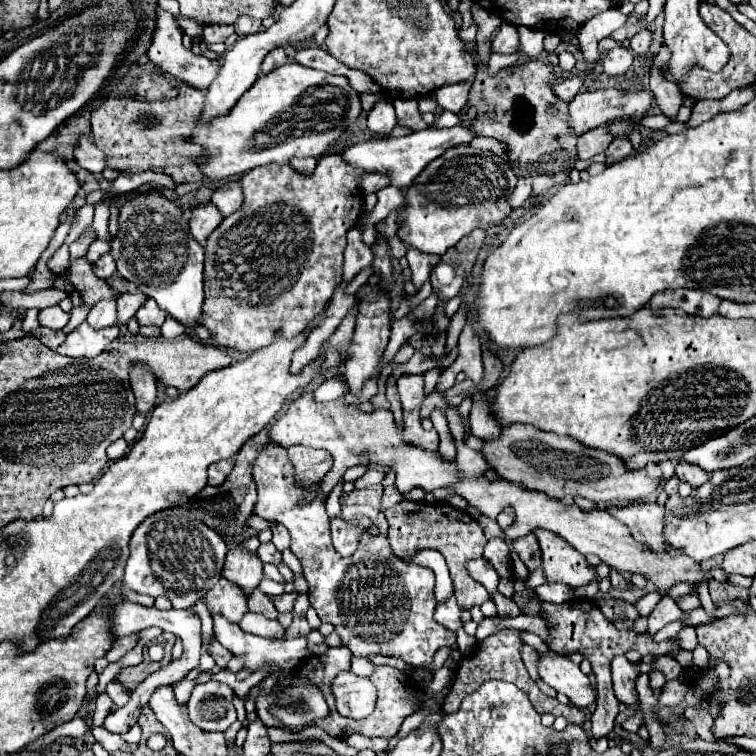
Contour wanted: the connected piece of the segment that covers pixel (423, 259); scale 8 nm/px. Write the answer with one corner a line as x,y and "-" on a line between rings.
408,248
406,260
410,262
412,282
414,282
416,290
420,290
422,284
428,280
432,268
438,264
440,256
436,256
436,254
426,254
426,252
420,252
420,250
414,250
414,248

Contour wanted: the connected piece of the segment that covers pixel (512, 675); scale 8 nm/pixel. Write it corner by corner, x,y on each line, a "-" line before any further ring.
502,630
498,634
492,634
488,636
484,642
480,642
478,646
478,652
472,656
472,658
464,658
456,670
456,678
454,678
454,684
452,684
452,690
448,694
448,698
444,700
444,712
446,714
452,714
460,708
462,700
472,694
474,690
478,690
478,686
482,686
486,680
504,680
504,682
512,682
516,684
522,692
526,692
526,696
530,698
534,710
538,714
554,714
554,716
564,716
568,720
568,724
576,724
576,726
582,726
586,722
586,716
580,708
576,708
574,704
560,704
556,698
550,698
546,694
540,692
540,688
536,686
536,682
528,676
528,670
520,658
520,646
522,646
522,640
520,640
520,632
516,630

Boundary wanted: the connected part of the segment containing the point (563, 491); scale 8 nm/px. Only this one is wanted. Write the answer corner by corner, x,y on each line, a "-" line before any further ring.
518,422
504,426
502,434
496,440
486,442
480,452
486,458
488,468
508,482
522,484
528,490
544,490
546,494
552,494
552,498
582,496
596,502
596,506
604,506
612,500
646,498
662,480
666,480
664,476
650,478
646,468
628,470
620,456
588,448
576,438
542,432

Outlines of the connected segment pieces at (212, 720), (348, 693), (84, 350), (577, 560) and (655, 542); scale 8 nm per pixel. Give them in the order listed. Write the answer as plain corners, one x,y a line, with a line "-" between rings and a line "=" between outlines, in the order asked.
206,682
198,684
192,690
188,712
190,720
200,726
202,730
210,732
224,732
232,722
236,722
236,710
232,704
232,688
220,682
=
342,672
332,680
332,694
336,698
336,710
354,720
372,714
376,704
376,686
370,678
360,678
354,672
=
82,322
72,334
66,336
66,342
58,346
58,354
72,358
94,358
104,352
112,340
118,336
118,328
96,330
88,322
=
536,530
540,548
542,548
542,568
546,572
548,582
566,582
572,588
586,586
590,582
598,582
596,568
568,542
556,538
556,534
548,534
548,530
=
632,504
624,508
610,506
606,508
614,518
624,522
630,530
632,536
638,542
644,542
646,546
652,546
652,550
668,550
664,536
662,536
662,512
664,508
658,504

